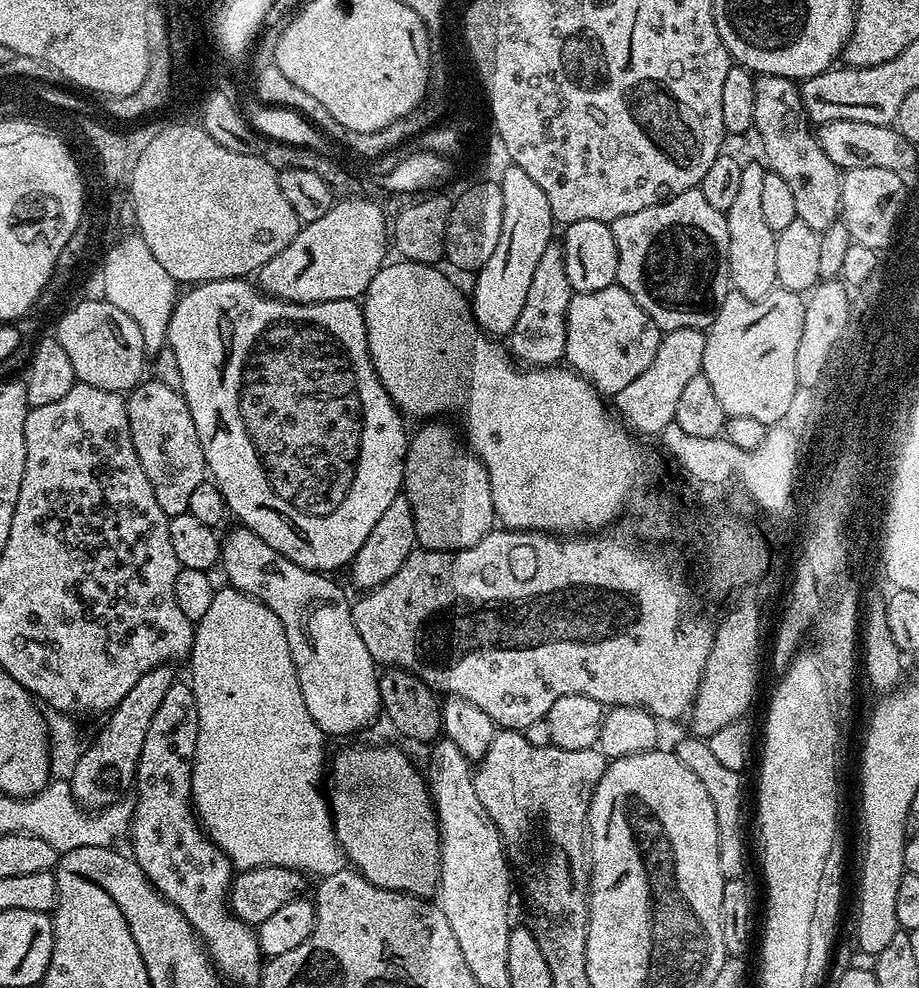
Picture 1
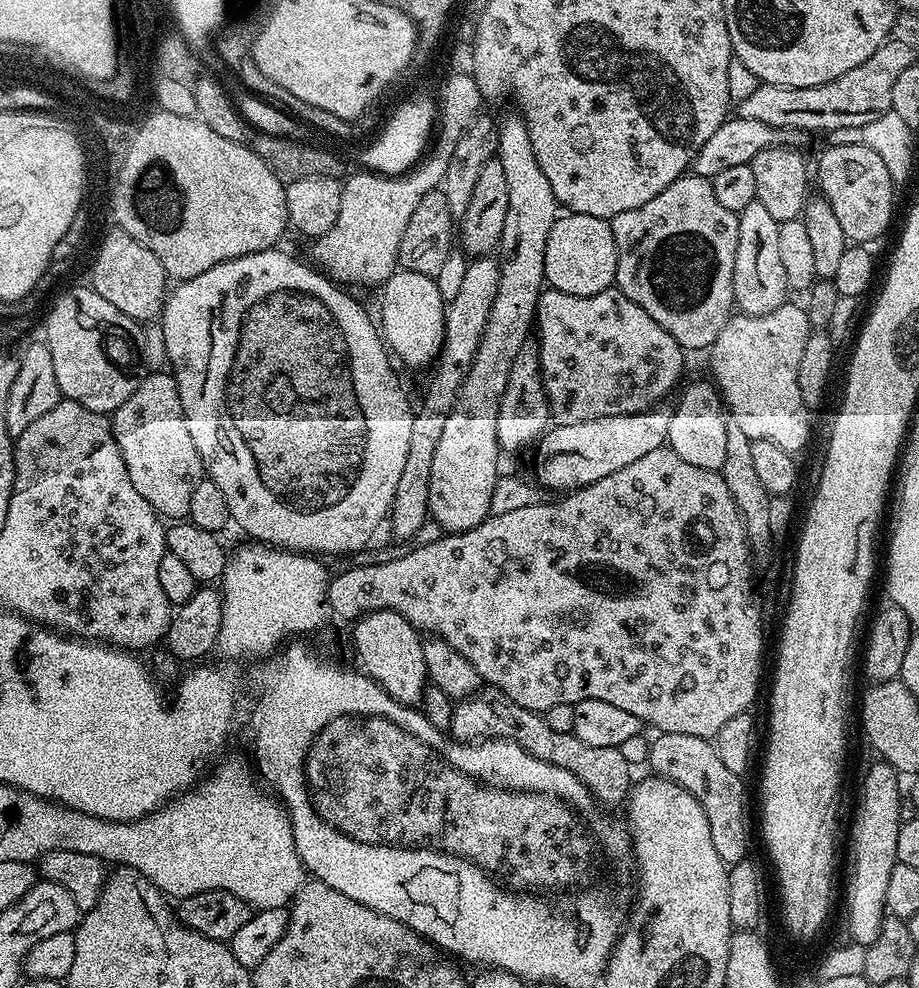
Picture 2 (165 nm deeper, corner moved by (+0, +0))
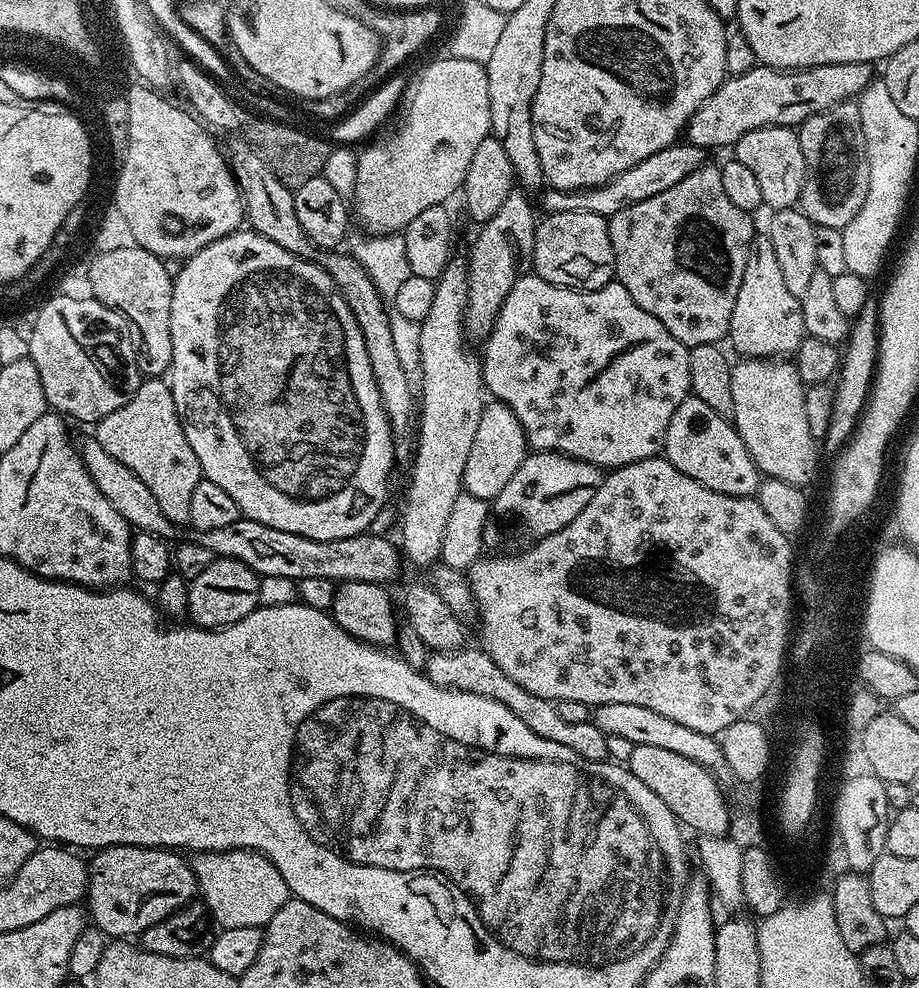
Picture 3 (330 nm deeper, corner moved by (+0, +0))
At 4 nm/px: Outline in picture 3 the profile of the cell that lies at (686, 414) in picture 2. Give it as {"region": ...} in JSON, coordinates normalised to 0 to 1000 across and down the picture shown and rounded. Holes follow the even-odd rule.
{"region":[[[749,400],[742,411],[733,415],[720,457],[734,474],[742,476],[742,480],[755,484],[755,488],[764,488],[764,492],[773,492],[773,496],[781,496],[781,500],[822,503],[827,492],[829,480],[816,464],[816,455],[812,455],[801,438],[800,429],[793,422],[777,419],[768,407],[755,400]]]}

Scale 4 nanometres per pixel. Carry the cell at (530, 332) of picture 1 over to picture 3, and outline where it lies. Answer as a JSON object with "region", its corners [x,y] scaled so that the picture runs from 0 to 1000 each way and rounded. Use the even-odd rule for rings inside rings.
{"region":[[[543,407],[528,408],[524,423],[520,423],[520,435],[516,438],[516,451],[511,451],[511,464],[507,464],[504,497],[530,508],[539,506],[542,500],[546,500],[551,488],[559,484],[559,476],[568,472],[576,457],[570,432],[564,427],[559,415]]]}

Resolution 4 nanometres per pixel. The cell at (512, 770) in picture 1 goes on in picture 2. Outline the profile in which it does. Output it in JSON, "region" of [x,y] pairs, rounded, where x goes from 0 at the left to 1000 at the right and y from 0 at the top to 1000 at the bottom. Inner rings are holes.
{"region":[[[534,694],[523,695],[522,699],[493,716],[490,744],[497,751],[521,751],[528,747],[557,749],[577,763],[581,763],[581,767],[593,769],[603,775],[612,775],[612,779],[620,779],[620,783],[628,785],[657,816],[678,815],[690,794],[689,778],[681,771],[681,767],[677,767],[675,758],[664,755],[638,755],[638,751],[633,751],[633,747],[622,741],[606,743],[598,739],[598,735],[594,735],[589,722],[564,715],[559,706]]]}

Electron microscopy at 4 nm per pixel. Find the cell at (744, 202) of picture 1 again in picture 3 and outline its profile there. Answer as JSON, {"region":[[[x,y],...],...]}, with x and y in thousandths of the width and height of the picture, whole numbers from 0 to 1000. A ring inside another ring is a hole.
{"region":[[[834,237],[818,240],[816,261],[812,261],[812,277],[803,289],[803,306],[794,322],[791,343],[810,362],[853,362],[865,357],[877,337],[873,326],[871,302],[860,298],[851,281],[847,260],[842,258],[842,245]]]}

